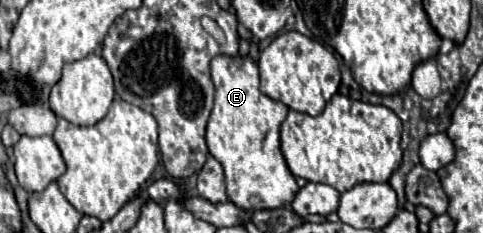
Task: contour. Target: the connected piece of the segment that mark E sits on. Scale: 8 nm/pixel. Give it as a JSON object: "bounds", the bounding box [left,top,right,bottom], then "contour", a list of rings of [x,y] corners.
{"bounds":[207,55,299,211],"contour":[[[215,55],[209,67],[215,83],[215,107],[207,123],[207,147],[225,169],[229,201],[249,211],[291,203],[299,187],[279,147],[279,125],[289,107],[259,91],[259,67],[251,55]]]}

